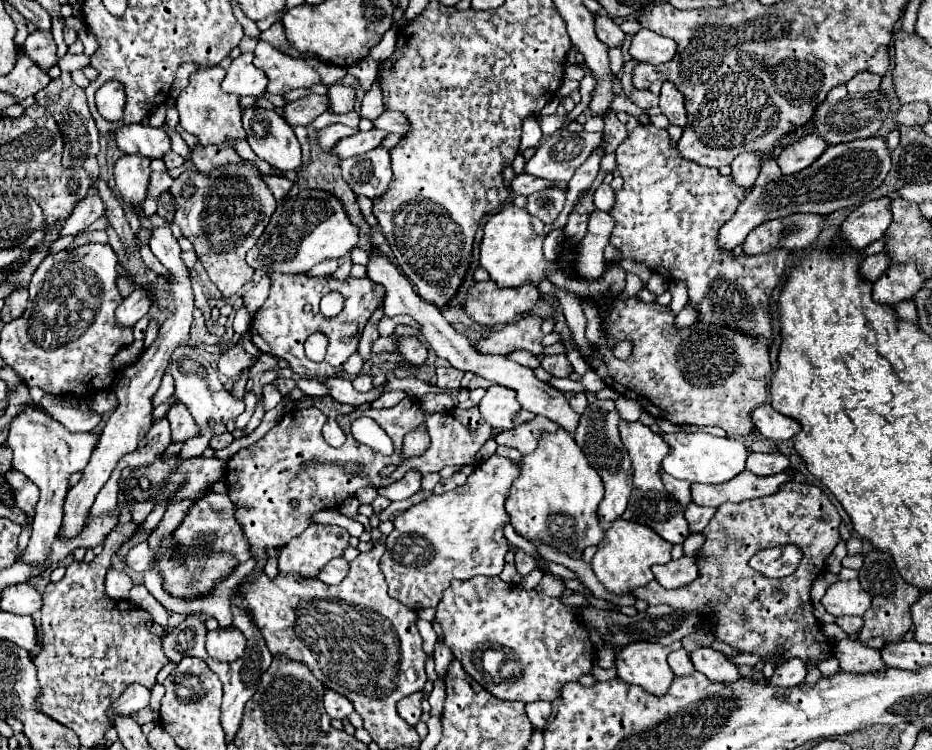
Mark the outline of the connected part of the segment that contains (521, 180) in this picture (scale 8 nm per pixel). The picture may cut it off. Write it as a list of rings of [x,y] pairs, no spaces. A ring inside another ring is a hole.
[[[521,173],[517,175],[513,181],[511,181],[511,191],[517,193],[517,195],[531,195],[531,193],[541,193],[541,191],[547,191],[549,187],[557,187],[561,191],[567,191],[567,183],[565,181],[545,181],[545,179],[539,179],[539,177],[533,177],[533,175],[527,175],[527,173]]]

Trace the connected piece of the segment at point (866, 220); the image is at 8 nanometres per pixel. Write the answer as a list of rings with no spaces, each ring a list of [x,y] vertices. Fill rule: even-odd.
[[[881,197],[877,201],[867,201],[859,205],[841,225],[841,239],[855,249],[863,249],[869,243],[883,237],[889,223],[893,221],[889,215],[889,199]]]

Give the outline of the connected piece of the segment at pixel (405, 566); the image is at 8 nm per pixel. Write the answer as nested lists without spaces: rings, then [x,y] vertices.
[[[491,455],[487,461],[475,465],[473,473],[467,477],[467,483],[457,491],[449,491],[443,495],[431,495],[421,503],[415,503],[403,515],[395,517],[393,533],[387,537],[385,553],[381,557],[381,571],[385,573],[389,595],[409,609],[423,609],[423,607],[437,607],[445,589],[453,579],[471,579],[477,575],[499,575],[505,567],[505,555],[511,549],[509,541],[503,535],[505,525],[509,523],[509,513],[505,511],[503,503],[509,495],[511,483],[519,477],[521,465],[507,457]]]

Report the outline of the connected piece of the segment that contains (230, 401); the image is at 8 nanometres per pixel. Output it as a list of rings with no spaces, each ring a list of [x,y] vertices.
[[[189,345],[177,347],[177,351],[173,351],[173,355],[171,355],[169,373],[175,379],[175,397],[189,409],[191,417],[195,419],[195,423],[199,427],[199,433],[185,441],[185,445],[181,449],[181,457],[201,455],[209,447],[211,437],[215,435],[213,427],[209,425],[209,419],[215,419],[217,423],[227,425],[229,419],[237,419],[245,411],[245,403],[243,403],[243,399],[235,397],[229,389],[223,387],[223,383],[219,381],[217,369],[213,369],[211,361],[207,361],[203,357],[203,353],[195,347],[189,347]]]

